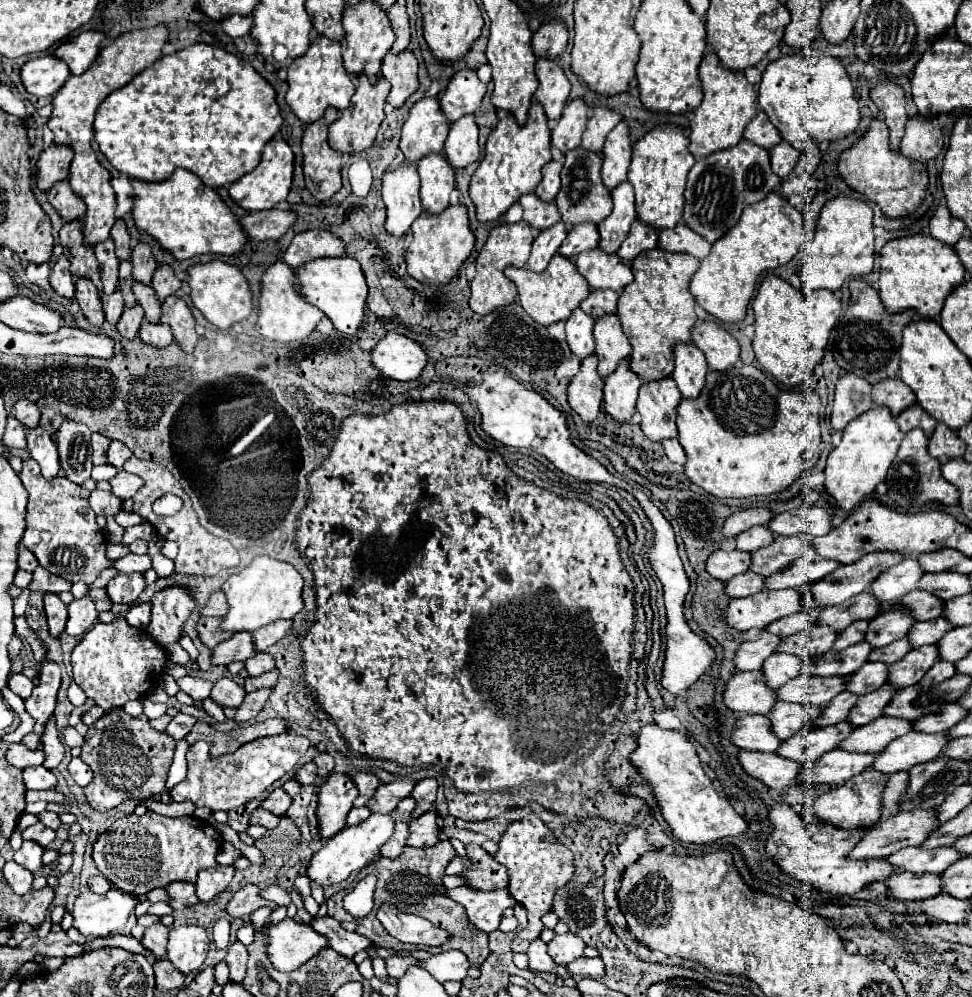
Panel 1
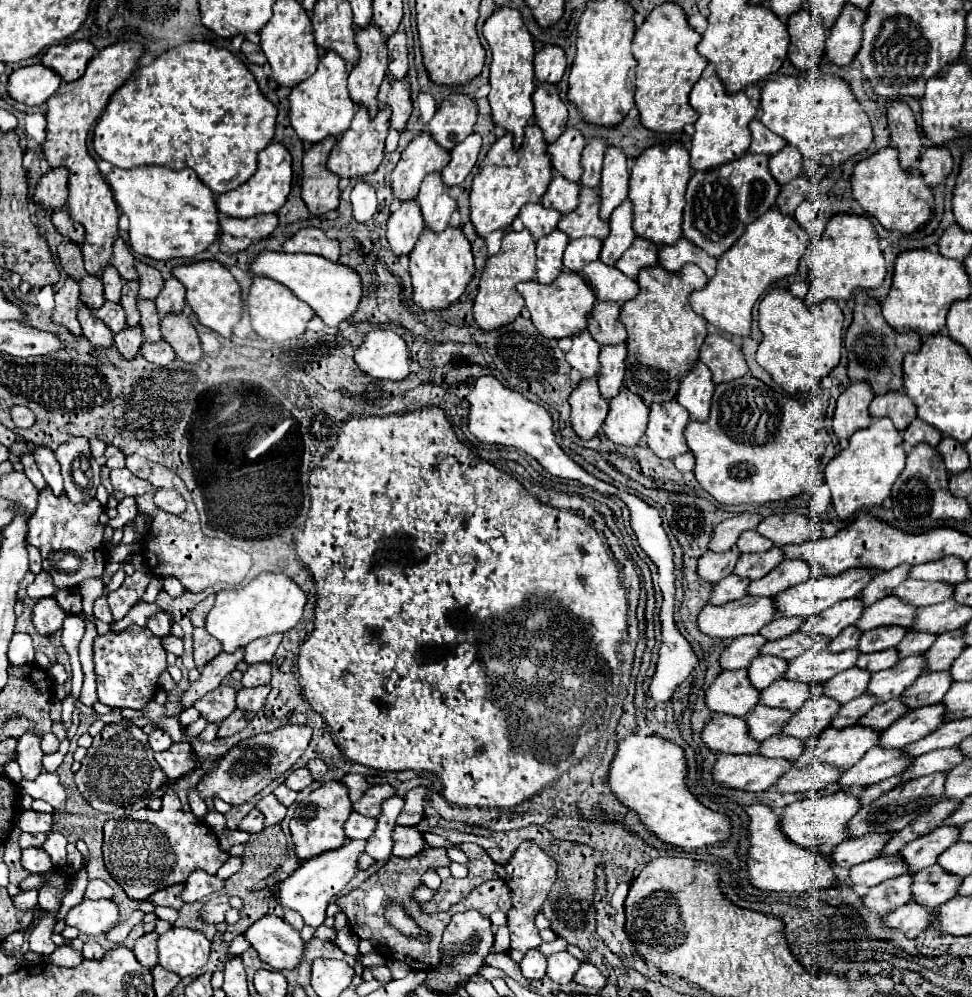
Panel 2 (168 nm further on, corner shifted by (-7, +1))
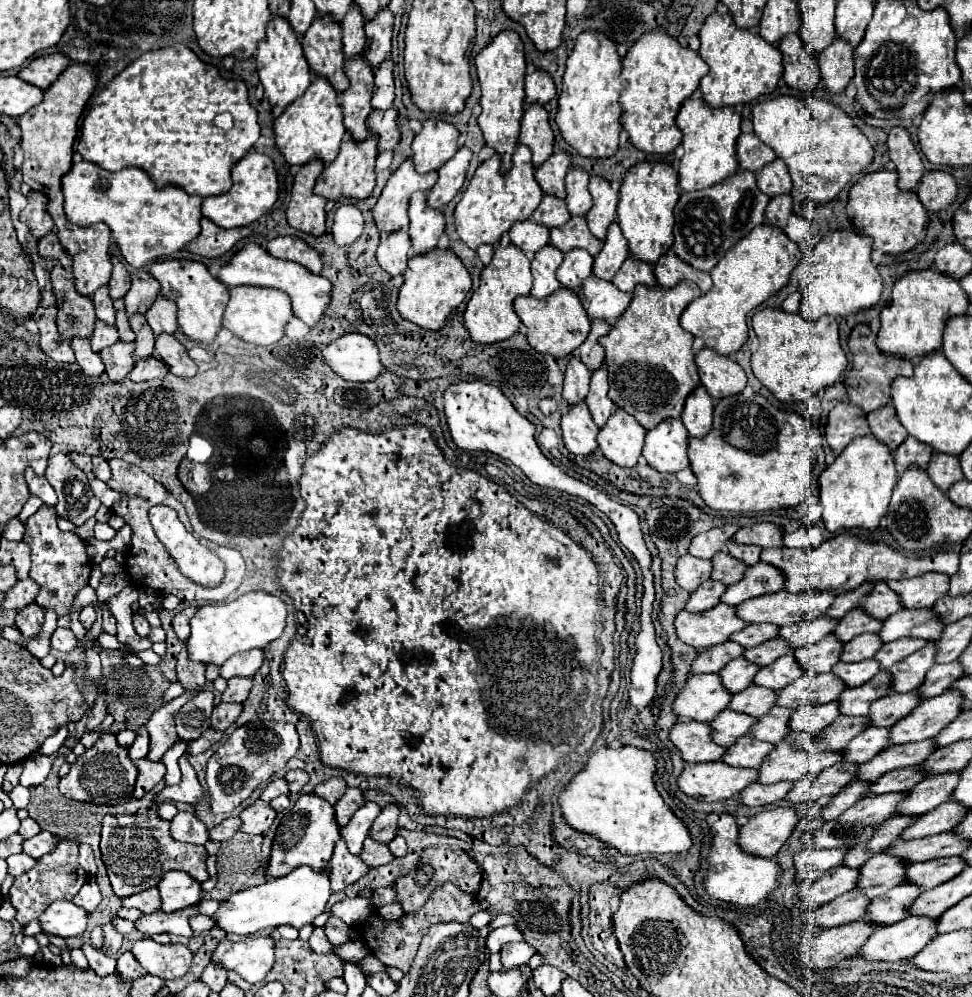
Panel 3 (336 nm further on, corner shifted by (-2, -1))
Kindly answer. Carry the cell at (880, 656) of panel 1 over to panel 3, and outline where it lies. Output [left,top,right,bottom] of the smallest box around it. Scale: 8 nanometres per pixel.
[833,658,879,688]

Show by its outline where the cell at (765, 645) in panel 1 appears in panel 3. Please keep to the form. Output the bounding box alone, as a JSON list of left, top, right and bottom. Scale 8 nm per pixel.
[691,642,743,674]

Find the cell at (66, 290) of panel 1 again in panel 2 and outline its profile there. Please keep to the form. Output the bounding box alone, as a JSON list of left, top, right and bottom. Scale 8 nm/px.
[52,278,82,336]

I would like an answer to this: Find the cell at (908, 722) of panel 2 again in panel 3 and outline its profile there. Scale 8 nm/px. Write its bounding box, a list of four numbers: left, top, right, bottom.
[841,728,889,764]

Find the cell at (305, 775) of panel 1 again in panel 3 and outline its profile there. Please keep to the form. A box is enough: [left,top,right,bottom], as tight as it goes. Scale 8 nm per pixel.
[261,778,289,802]

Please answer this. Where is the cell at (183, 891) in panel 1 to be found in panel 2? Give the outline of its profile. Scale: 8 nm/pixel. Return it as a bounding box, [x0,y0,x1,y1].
[148,884,184,910]

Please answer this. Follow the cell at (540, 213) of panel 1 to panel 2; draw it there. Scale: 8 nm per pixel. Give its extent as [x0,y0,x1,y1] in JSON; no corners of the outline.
[520,202,560,240]

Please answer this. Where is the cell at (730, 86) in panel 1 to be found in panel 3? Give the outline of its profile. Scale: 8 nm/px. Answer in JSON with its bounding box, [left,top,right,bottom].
[675,98,741,192]

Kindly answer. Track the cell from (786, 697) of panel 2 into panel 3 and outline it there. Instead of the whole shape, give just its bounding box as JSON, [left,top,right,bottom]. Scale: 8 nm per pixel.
[727,686,775,718]

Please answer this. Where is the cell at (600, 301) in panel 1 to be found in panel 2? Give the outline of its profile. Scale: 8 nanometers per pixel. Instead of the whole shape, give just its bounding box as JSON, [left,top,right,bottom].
[588,300,626,346]

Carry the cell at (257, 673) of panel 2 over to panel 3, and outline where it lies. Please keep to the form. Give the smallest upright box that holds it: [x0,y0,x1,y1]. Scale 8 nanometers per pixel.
[221,678,253,702]

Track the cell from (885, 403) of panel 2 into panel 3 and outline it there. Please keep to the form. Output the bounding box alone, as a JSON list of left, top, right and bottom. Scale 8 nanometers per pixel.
[867,406,907,452]

